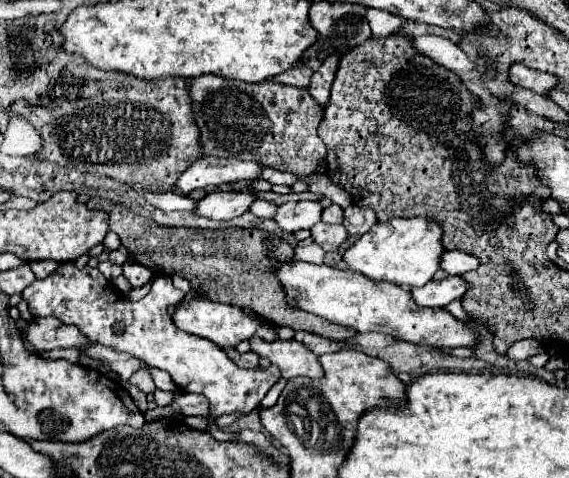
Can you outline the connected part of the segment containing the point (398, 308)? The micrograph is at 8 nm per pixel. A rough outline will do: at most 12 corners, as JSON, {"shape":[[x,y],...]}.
{"shape":[[274,268],[292,308],[434,348],[478,336],[442,308],[352,270]]}

